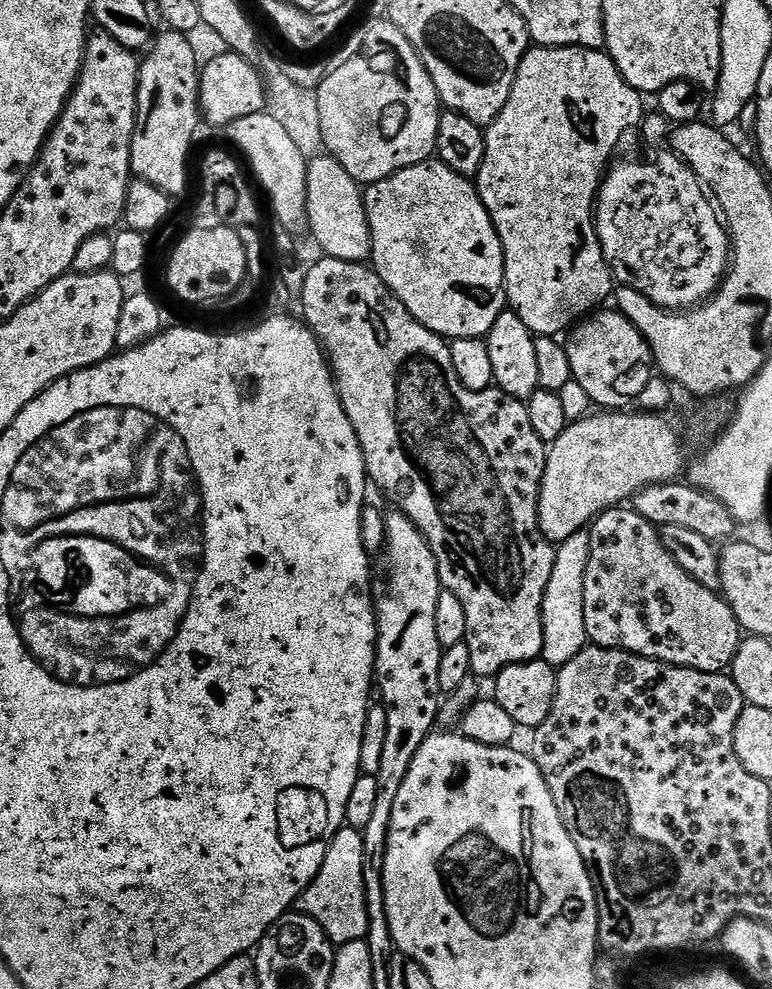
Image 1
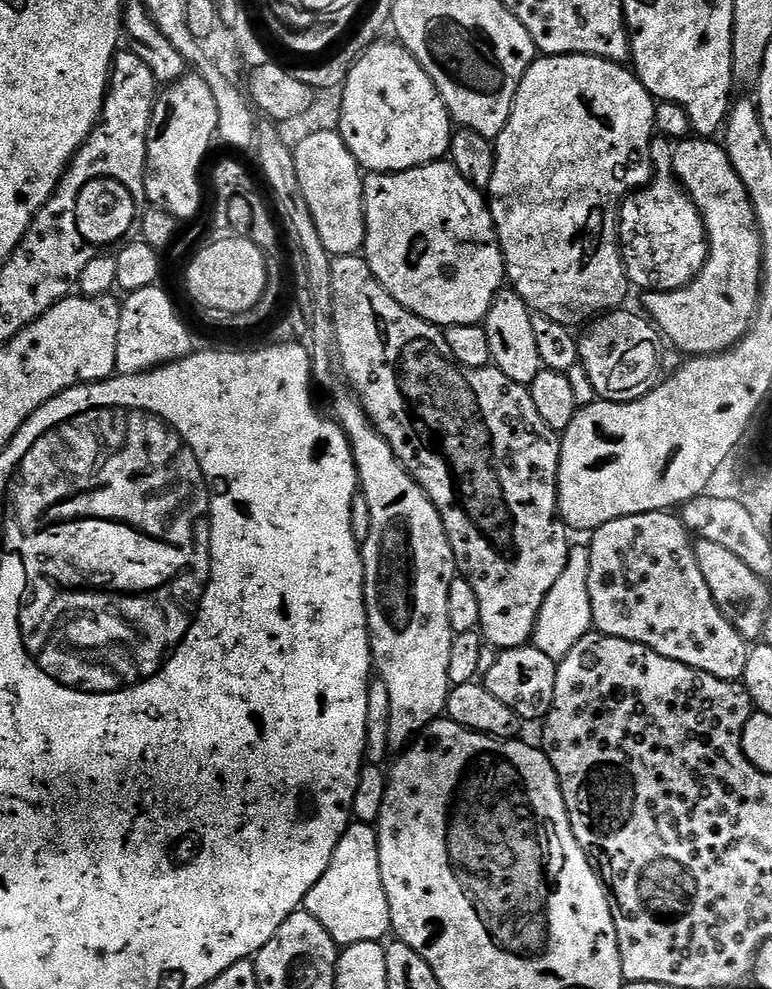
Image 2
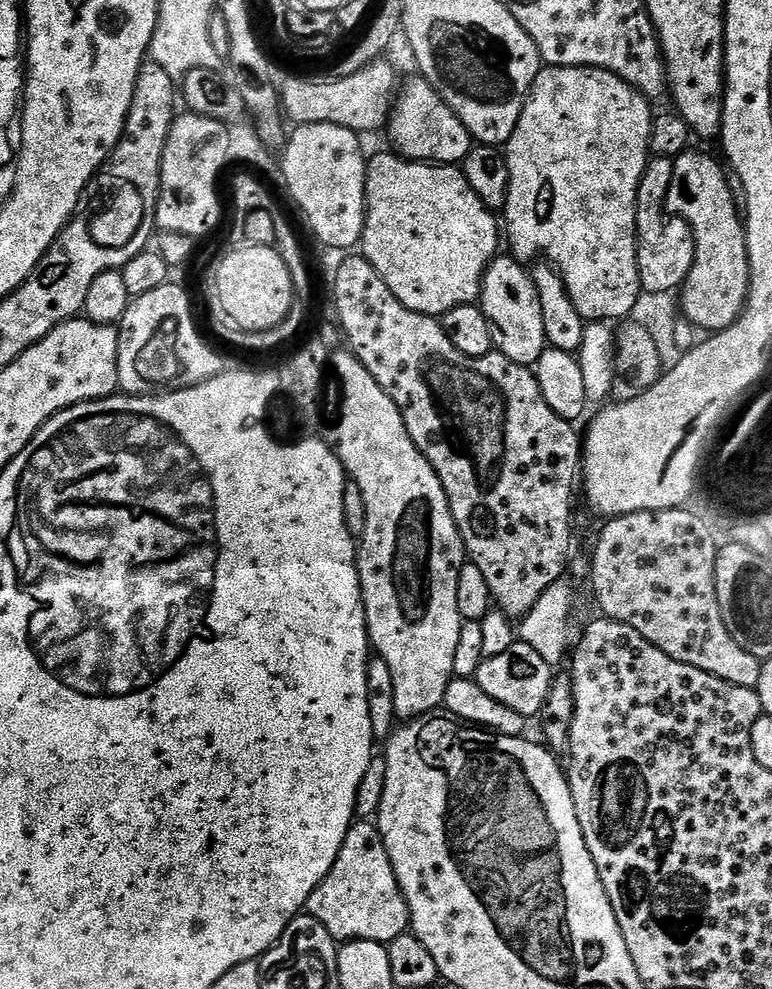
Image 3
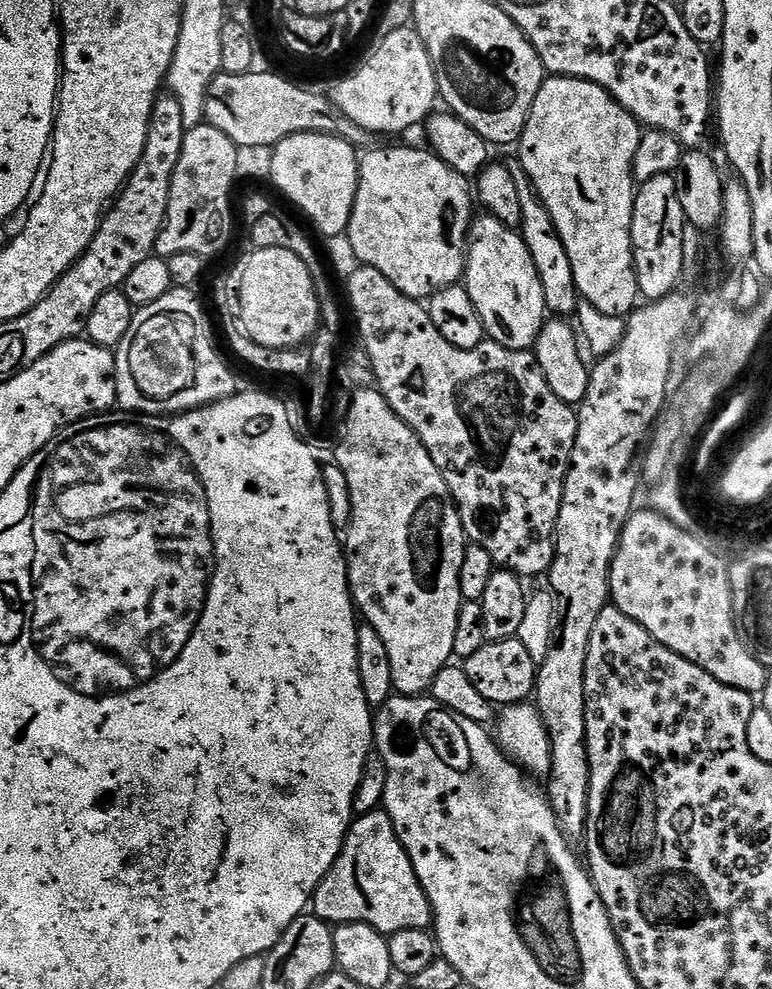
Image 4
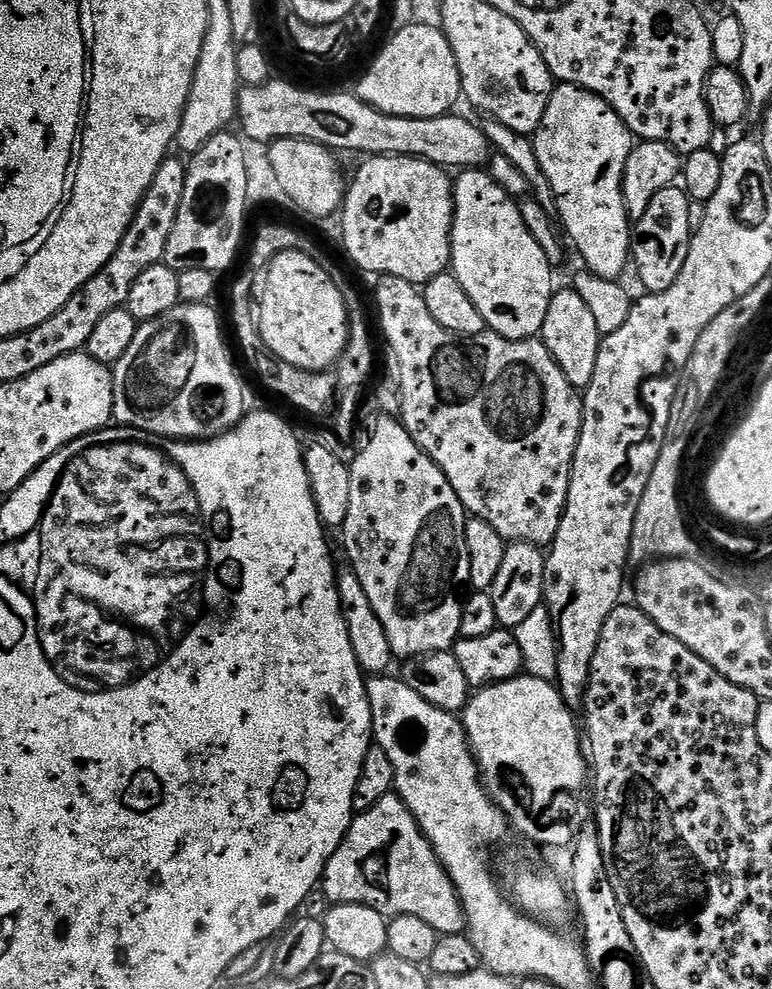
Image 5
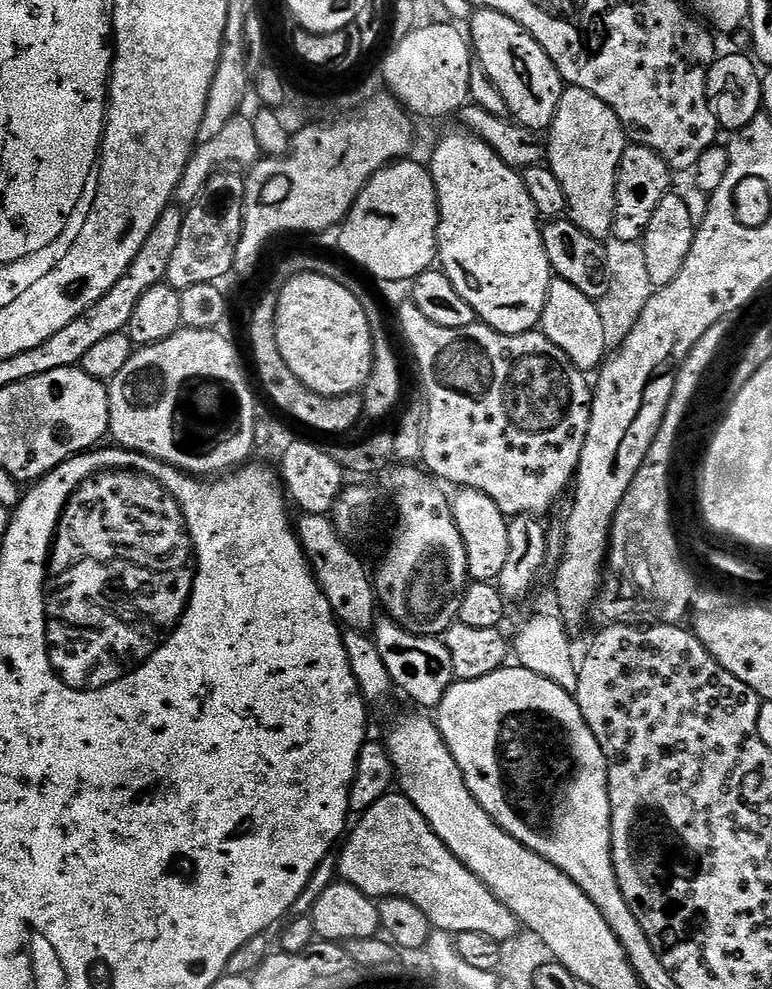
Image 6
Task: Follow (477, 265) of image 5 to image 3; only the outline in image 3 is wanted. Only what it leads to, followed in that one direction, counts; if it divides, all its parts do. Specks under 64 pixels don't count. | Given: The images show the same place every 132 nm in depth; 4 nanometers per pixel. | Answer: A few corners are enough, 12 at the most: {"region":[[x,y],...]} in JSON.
{"region":[[497,255],[478,303],[492,342],[514,362],[544,353],[531,271]]}

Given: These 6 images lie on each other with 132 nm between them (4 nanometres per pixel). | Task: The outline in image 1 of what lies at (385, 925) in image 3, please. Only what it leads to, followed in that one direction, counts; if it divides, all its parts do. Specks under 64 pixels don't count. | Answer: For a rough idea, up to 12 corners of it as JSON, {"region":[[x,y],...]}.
{"region":[[339,828],[299,911],[333,945],[368,935],[363,832]]}

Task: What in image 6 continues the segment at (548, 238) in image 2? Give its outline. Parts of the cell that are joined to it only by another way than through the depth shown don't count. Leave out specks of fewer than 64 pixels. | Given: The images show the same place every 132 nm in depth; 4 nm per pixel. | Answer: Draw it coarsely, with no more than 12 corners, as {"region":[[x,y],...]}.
{"region":[[565,87],[546,164],[572,223],[612,236],[626,133],[616,112]]}

